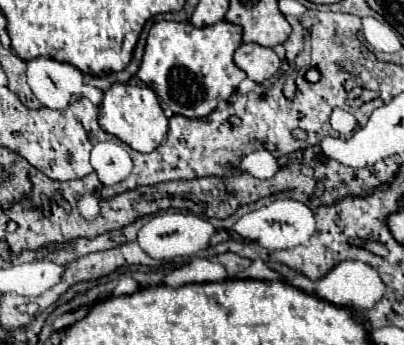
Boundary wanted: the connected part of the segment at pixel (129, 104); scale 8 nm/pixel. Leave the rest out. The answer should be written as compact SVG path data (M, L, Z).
M112 84L104 92L104 102L100 104L100 126L102 130L118 136L130 148L138 152L152 152L162 144L168 134L168 118L160 108L158 96L148 86L136 84Z

